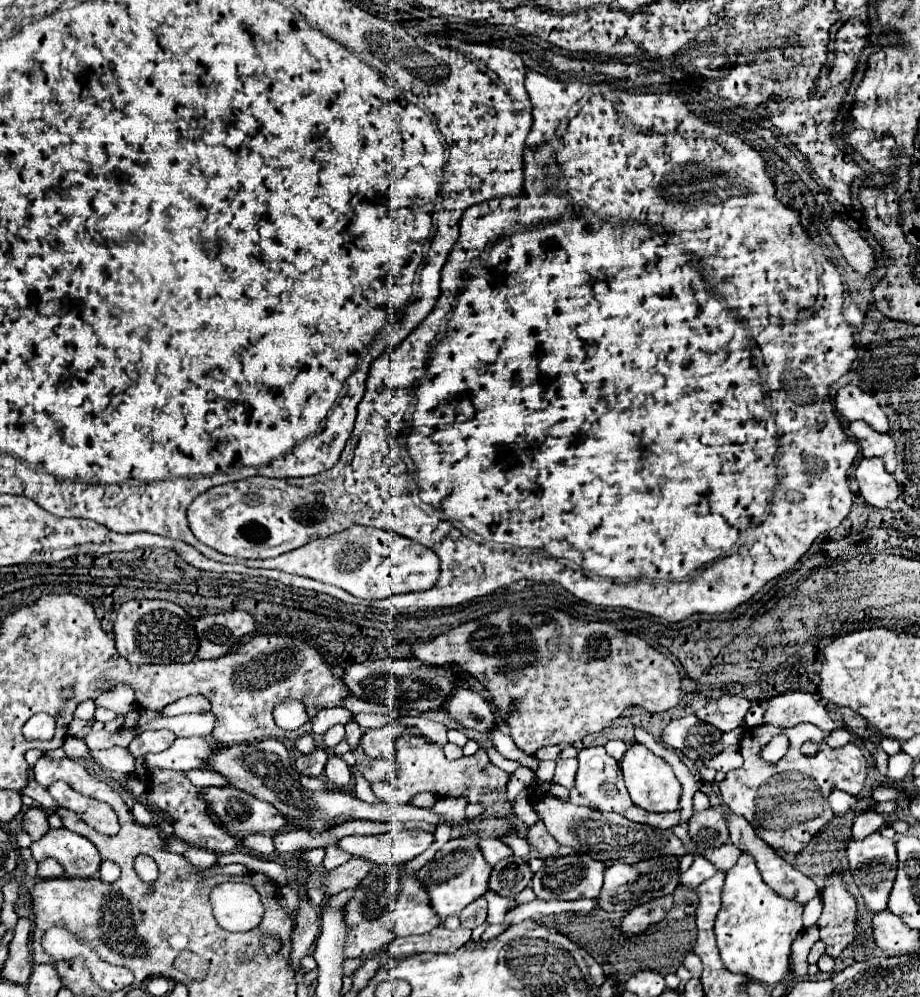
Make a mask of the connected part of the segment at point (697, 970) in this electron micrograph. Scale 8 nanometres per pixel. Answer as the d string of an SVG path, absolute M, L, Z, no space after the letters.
M693 952L688 953L683 961L683 965L692 973L693 977L700 978L703 970L703 964L696 954Z

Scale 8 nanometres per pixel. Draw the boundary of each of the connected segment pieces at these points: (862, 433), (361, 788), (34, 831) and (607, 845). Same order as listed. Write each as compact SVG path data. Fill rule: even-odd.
M858 420L850 424L850 434L852 438L856 438L858 446L862 448L864 458L882 458L886 464L886 470L892 474L898 466L896 462L896 444L890 438L890 434L880 434L876 430L872 430L870 426L866 426L866 422Z
M351 769L351 772L355 774L355 784L354 784L354 792L356 792L356 796L360 798L360 800L366 800L366 802L372 802L372 804L376 804L376 802L380 802L376 796L374 796L374 792L370 790L370 782L368 780L364 780L362 775Z
M28 808L28 812L24 812L24 820L22 820L22 828L30 834L32 842L36 842L38 838L42 838L50 826L48 826L48 816L42 808Z
M538 788L532 794L532 808L540 816L540 820L546 822L548 832L556 838L558 844L564 844L578 852L584 852L604 864L612 864L612 862L636 864L640 860L660 858L660 856L678 856L680 858L684 854L700 854L708 862L712 862L718 870L726 872L728 868L732 868L738 862L738 858L742 854L734 844L724 844L724 846L712 848L712 850L696 848L694 842L682 844L680 838L676 838L676 834L672 830L660 830L660 828L652 828L646 824L636 824L616 812L598 812L598 810L586 808L586 806L576 806L572 802L562 802L554 794L544 792L542 788Z

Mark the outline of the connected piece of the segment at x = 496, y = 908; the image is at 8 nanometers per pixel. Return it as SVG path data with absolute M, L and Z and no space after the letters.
M486 892L484 896L488 900L488 918L486 918L486 922L488 924L502 924L504 914L512 908L512 898L500 898L498 894L492 894L492 892Z

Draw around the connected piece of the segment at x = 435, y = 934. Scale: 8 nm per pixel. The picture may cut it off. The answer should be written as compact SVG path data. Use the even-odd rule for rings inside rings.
M438 926L426 936L428 950L432 948L434 952L456 952L460 946L464 946L472 936L472 930L468 928L456 928L448 930L444 926Z

